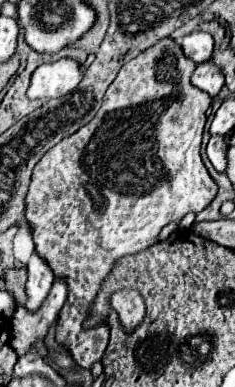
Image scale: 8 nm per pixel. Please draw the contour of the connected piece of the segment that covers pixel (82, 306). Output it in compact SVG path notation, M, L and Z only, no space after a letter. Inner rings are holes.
M164 37L150 51L128 61L108 87L96 117L72 137L54 145L34 167L26 195L26 221L32 229L36 253L48 263L56 279L66 277L68 297L56 323L56 343L68 349L74 363L82 369L92 369L94 363L102 363L108 345L108 329L102 331L96 327L84 331L82 321L88 317L86 307L96 297L98 285L102 285L102 277L106 277L110 265L114 265L118 257L154 245L166 223L180 221L188 211L200 213L216 195L218 187L200 159L206 109L212 99L190 83L194 67L196 63L178 49L178 43Z

